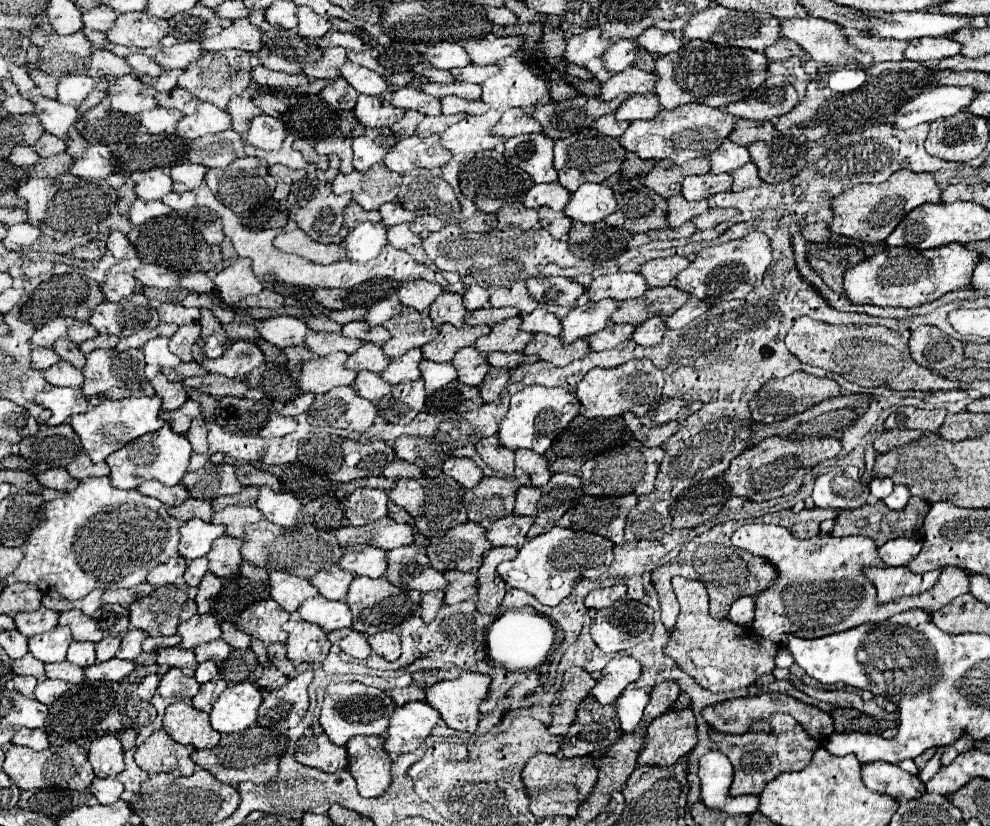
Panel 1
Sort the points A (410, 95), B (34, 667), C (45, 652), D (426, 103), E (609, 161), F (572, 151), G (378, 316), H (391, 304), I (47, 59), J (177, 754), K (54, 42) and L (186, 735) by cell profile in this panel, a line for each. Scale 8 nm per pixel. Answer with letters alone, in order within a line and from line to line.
A D
B
C
E F
G H
I K
J
L

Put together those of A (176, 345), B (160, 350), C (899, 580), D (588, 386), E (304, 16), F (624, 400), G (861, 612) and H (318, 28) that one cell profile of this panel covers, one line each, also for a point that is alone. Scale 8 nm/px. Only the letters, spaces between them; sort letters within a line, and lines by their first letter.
A
B
C
D F
E H
G

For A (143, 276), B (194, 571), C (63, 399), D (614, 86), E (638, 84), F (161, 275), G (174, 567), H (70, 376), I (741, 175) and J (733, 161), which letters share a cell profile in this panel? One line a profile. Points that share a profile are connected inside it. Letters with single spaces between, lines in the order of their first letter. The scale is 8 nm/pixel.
A F
B
C
D E
G
H
I
J

